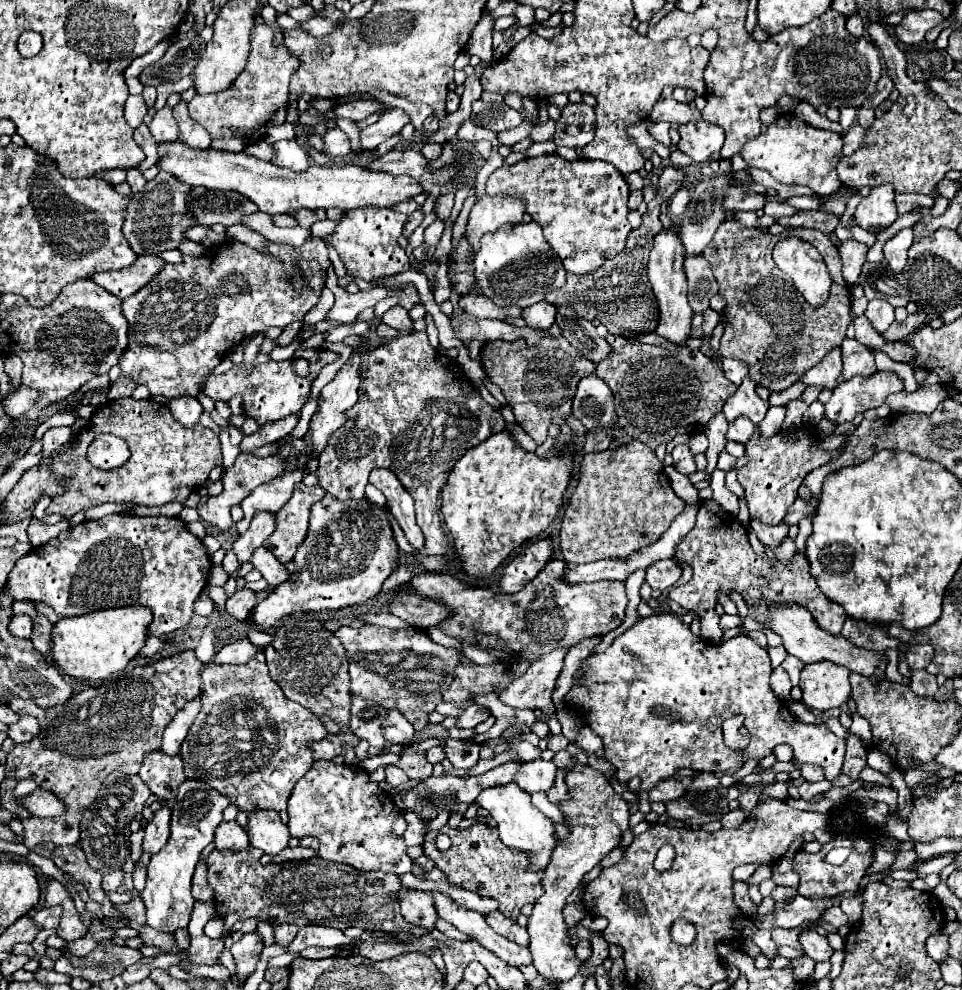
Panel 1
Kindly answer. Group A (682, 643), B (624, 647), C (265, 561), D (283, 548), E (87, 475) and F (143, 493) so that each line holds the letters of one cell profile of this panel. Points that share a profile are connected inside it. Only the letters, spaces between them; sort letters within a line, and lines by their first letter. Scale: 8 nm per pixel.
A B
C
D
E F

